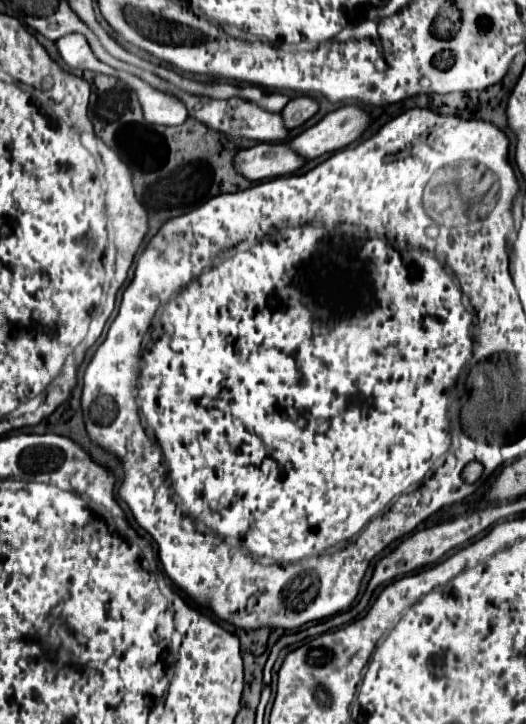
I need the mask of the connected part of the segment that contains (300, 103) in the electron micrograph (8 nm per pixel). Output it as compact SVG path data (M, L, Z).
M298 96L298 98L292 98L286 104L286 108L282 110L282 118L284 118L286 128L292 130L292 128L302 126L316 112L318 112L318 102L314 98L310 98L310 96Z

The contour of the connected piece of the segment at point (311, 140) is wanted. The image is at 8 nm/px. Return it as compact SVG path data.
M346 104L334 112L328 112L318 124L292 138L288 144L308 160L326 152L340 150L356 142L370 126L370 114L360 106Z

